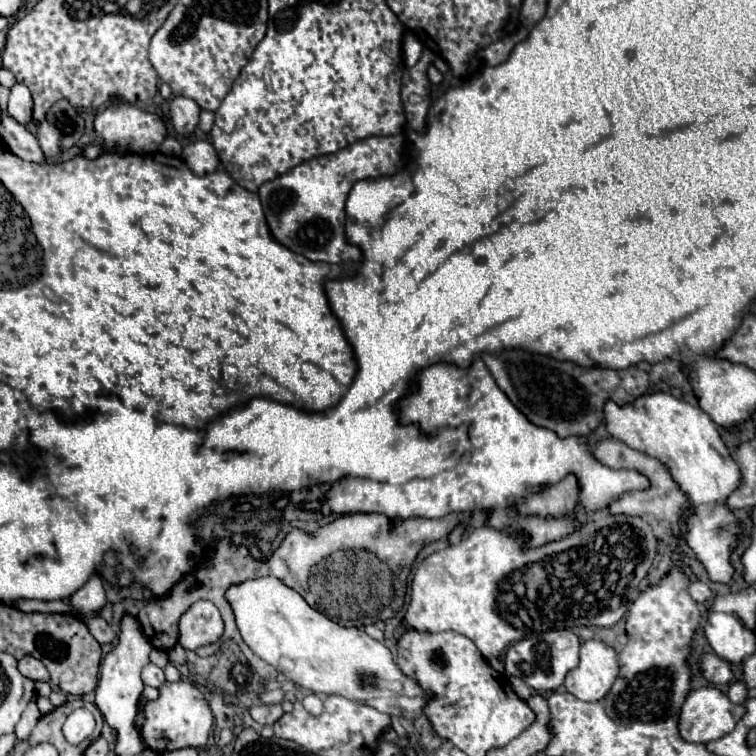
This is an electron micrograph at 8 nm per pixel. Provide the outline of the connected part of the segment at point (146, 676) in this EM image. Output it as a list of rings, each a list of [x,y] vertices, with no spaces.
[[[151,663],[149,671],[142,673],[142,681],[144,681],[146,685],[150,685],[150,687],[160,687],[160,685],[166,681],[166,679],[164,679],[164,671],[162,671],[160,667],[156,667],[154,663]]]

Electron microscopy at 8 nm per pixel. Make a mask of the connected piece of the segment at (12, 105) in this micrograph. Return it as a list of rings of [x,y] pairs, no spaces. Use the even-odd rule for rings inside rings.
[[[16,83],[10,89],[10,99],[8,99],[8,113],[14,117],[18,123],[28,123],[32,121],[32,95],[26,85]]]

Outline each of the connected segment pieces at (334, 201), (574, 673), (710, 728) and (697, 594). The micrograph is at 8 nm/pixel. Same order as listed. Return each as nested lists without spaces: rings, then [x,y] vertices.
[[[402,133],[388,137],[368,137],[332,155],[322,155],[300,163],[280,177],[260,185],[258,195],[274,241],[294,253],[308,257],[310,261],[358,263],[362,259],[360,249],[346,243],[344,237],[344,201],[348,191],[360,179],[388,177],[400,171],[404,165],[404,151],[406,137]]]
[[[584,641],[580,649],[580,665],[572,669],[564,681],[568,693],[580,701],[600,701],[618,677],[618,655],[604,641]]]
[[[702,687],[696,691],[690,691],[686,703],[682,705],[682,715],[680,715],[680,735],[686,741],[692,743],[710,743],[716,741],[724,735],[728,735],[736,723],[740,721],[740,717],[744,715],[744,707],[736,705],[728,699],[726,693],[722,693],[718,687]]]
[[[694,581],[690,585],[690,597],[696,601],[696,603],[708,603],[712,599],[712,593],[710,589],[702,583],[702,581]]]

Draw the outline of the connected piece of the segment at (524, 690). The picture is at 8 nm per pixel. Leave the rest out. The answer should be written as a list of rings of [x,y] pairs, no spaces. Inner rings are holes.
[[[508,677],[508,679],[510,679],[510,683],[512,683],[514,693],[516,693],[522,701],[528,701],[528,697],[532,695],[532,689],[530,689],[522,679],[518,679],[518,677]]]

